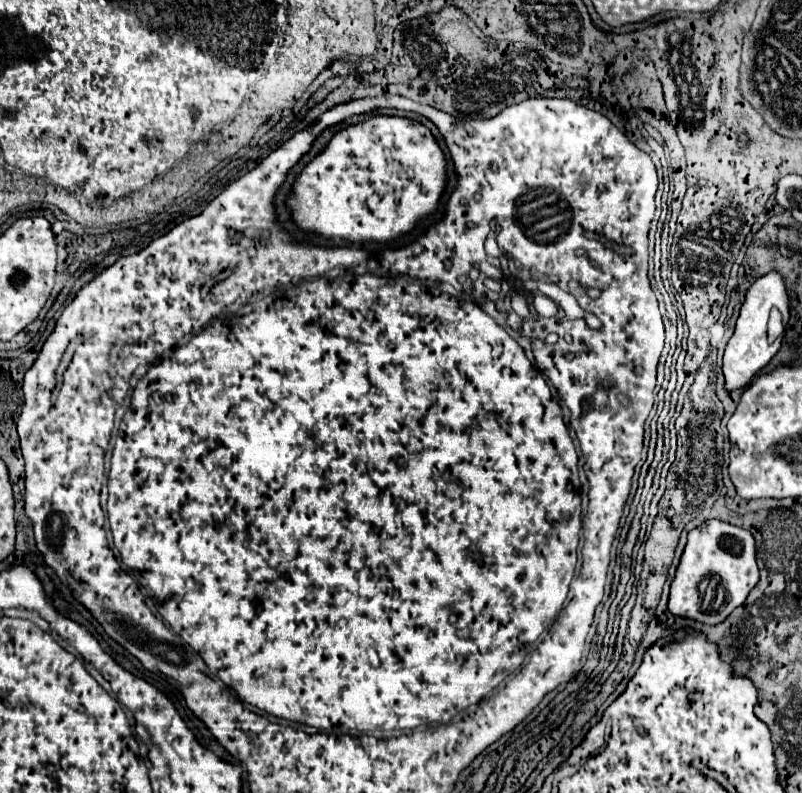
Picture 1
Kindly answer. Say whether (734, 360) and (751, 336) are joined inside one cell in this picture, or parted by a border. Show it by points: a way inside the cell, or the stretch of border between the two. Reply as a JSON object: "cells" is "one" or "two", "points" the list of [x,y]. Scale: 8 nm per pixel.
{"cells":"one","points":[[743,348]]}

